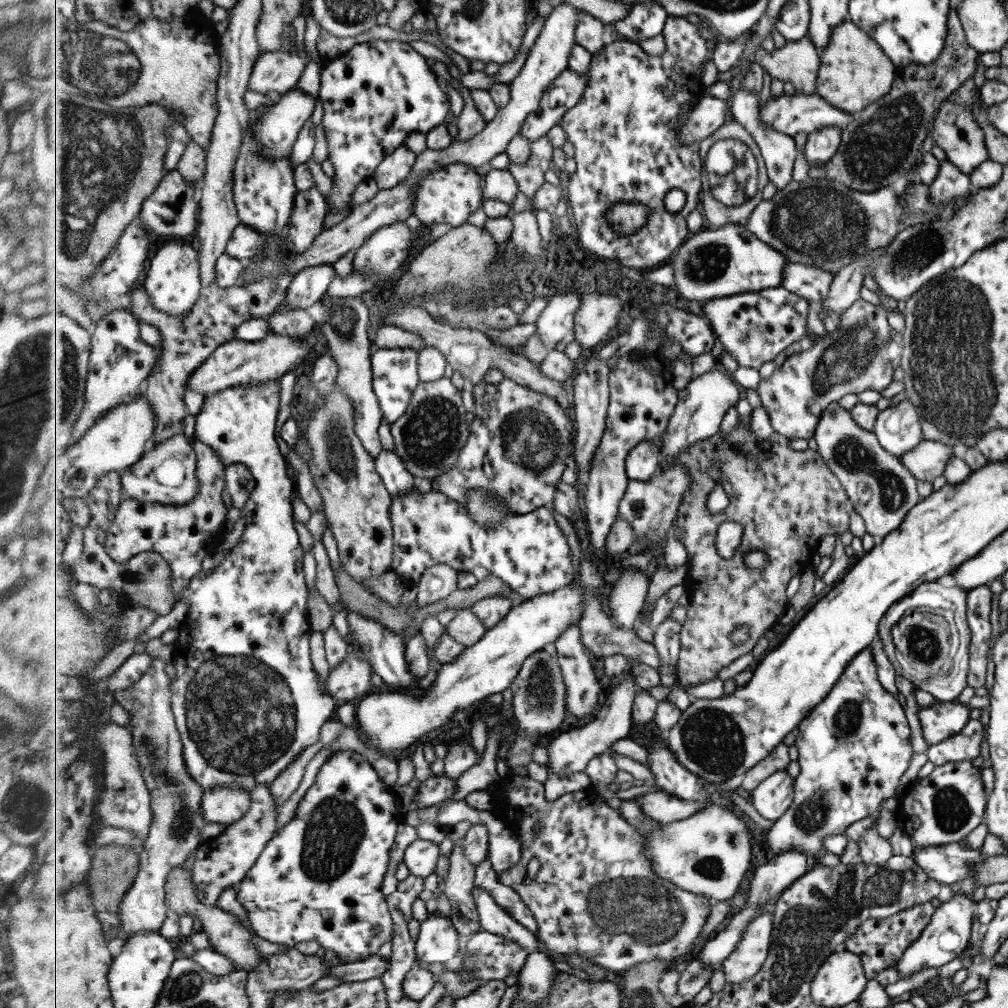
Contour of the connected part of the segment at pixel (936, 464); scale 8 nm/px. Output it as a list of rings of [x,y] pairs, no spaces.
[[[922,440],[900,454],[898,460],[916,481],[930,482],[942,474],[947,459],[953,457],[951,447],[942,442]]]

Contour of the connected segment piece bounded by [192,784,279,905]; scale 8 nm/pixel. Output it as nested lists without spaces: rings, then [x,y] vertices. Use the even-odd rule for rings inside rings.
[[[267,784],[255,787],[250,792],[253,806],[248,814],[235,824],[228,825],[214,839],[204,841],[196,850],[192,873],[200,901],[204,905],[217,905],[221,893],[226,888],[238,886],[249,870],[255,866],[267,843],[275,836],[279,812],[270,787]]]

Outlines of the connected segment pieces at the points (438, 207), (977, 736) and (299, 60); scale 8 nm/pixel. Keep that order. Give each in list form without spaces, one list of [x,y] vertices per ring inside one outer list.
[[[465,163],[448,164],[443,170],[435,170],[429,174],[414,198],[414,222],[420,224],[450,224],[453,227],[464,225],[468,218],[483,206],[485,176],[477,174],[472,165]]]
[[[969,718],[957,734],[952,734],[944,741],[927,747],[924,752],[927,756],[926,762],[936,767],[946,762],[971,761],[979,755],[983,728],[978,719]]]
[[[309,50],[262,52],[255,64],[249,89],[262,94],[276,91],[282,96],[297,88],[309,63]]]

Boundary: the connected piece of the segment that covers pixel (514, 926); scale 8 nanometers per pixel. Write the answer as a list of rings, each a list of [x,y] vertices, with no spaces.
[[[476,886],[474,895],[483,930],[512,938],[517,944],[524,946],[530,954],[542,949],[537,934],[531,932],[523,923],[515,920],[502,906],[499,906],[488,890]]]

